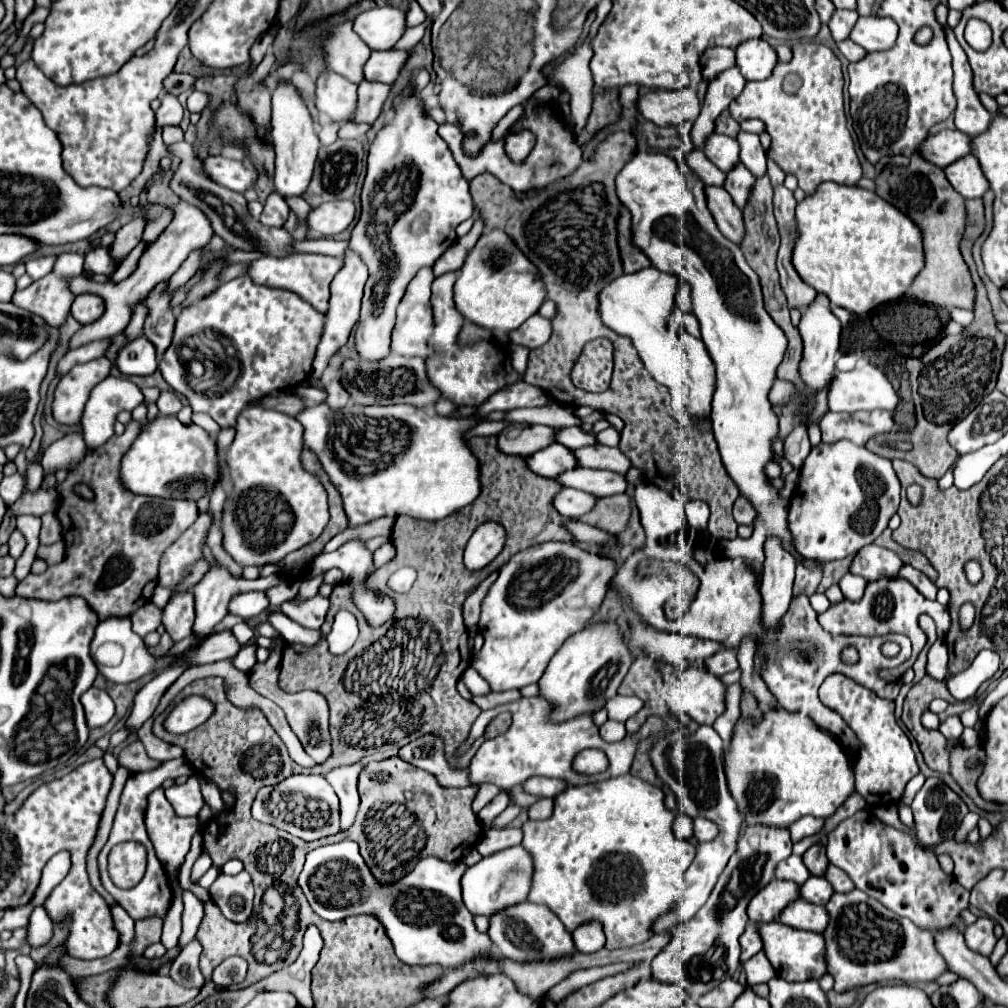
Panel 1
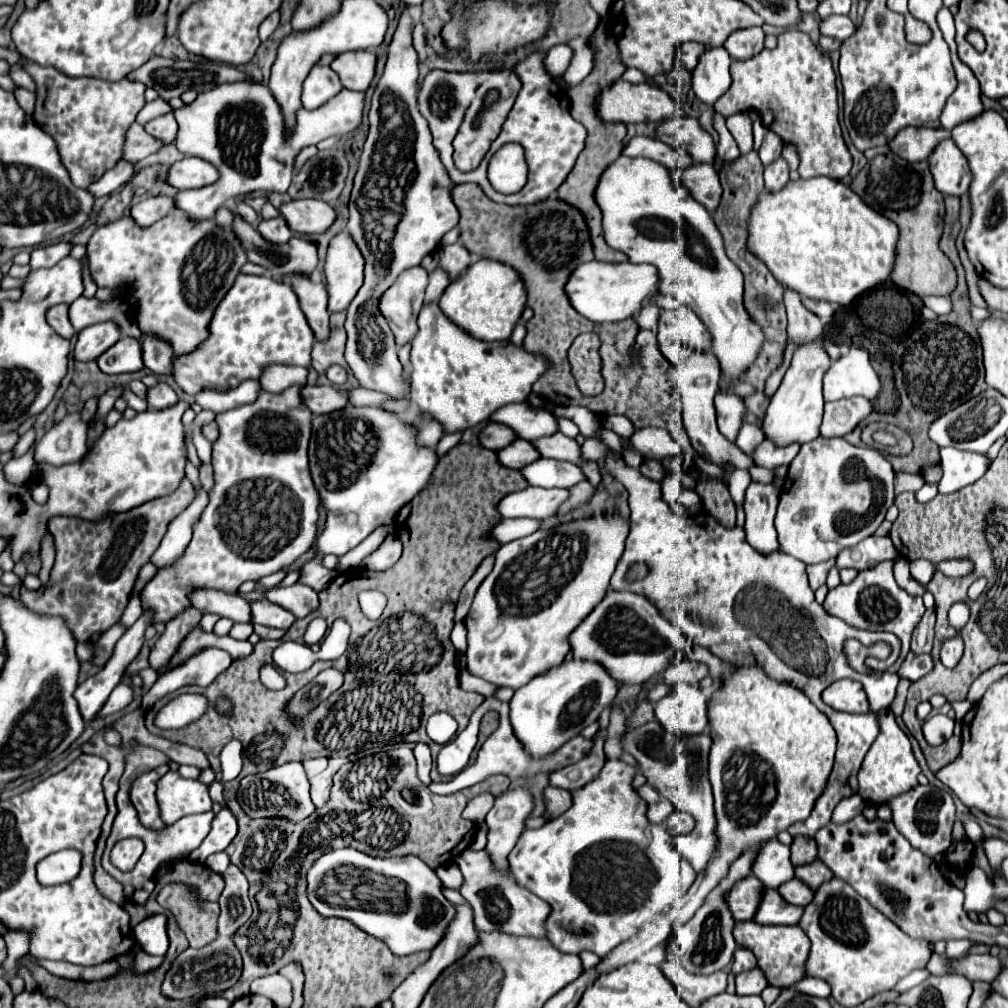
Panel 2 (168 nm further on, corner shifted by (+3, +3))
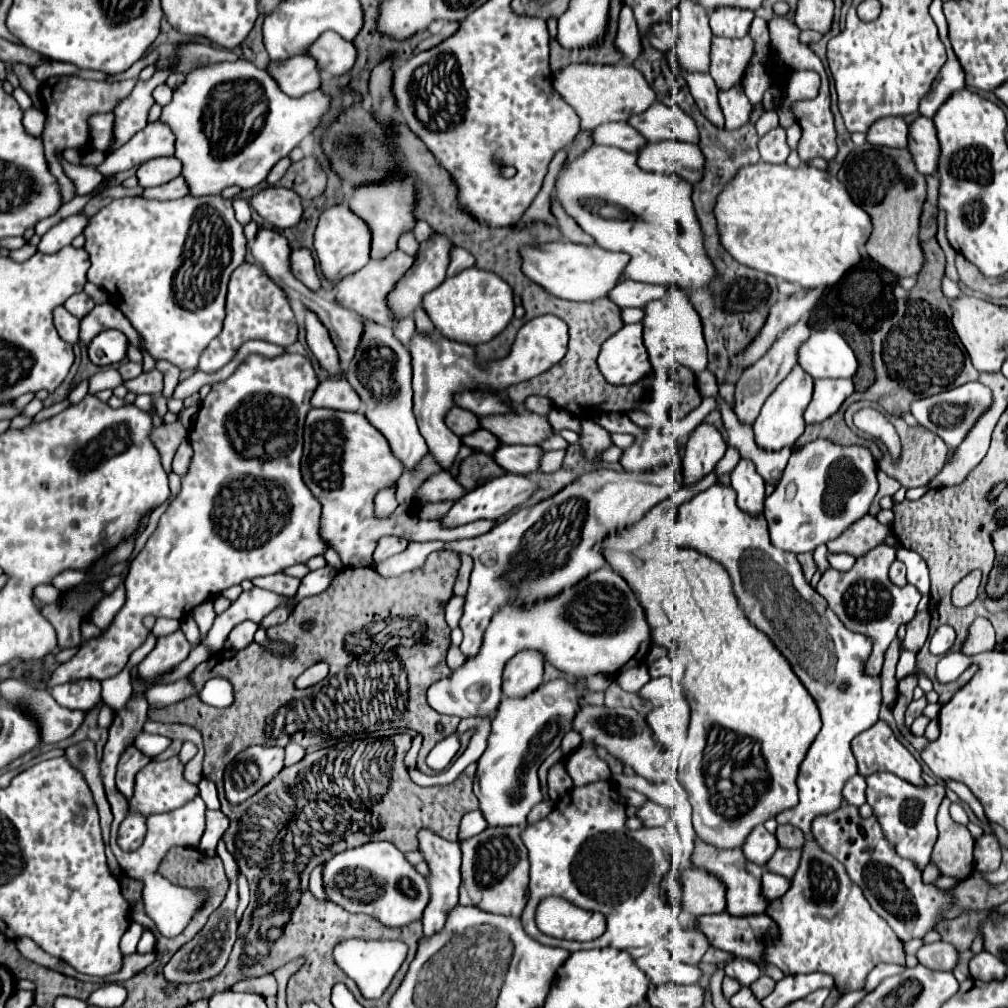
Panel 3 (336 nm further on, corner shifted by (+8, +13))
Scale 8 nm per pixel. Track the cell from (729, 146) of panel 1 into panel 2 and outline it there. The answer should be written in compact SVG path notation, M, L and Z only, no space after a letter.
M672 117L658 125L658 139L686 151L698 163L714 163L716 143L692 117Z

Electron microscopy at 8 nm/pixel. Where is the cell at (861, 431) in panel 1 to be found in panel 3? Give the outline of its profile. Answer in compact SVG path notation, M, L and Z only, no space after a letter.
M815 379L813 399L805 411L805 423L825 421L853 391L851 379Z

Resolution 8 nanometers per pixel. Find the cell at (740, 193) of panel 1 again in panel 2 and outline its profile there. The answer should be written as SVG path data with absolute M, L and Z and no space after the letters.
M720 115L714 117L714 127L716 127L716 131L720 133L720 143L718 143L718 161L714 163L716 171L720 169L722 161L736 161L736 159L740 157L740 151L738 151L738 147L736 147L736 141L734 141L734 137L730 135L730 131L726 129L724 121L726 121L726 119L722 119Z

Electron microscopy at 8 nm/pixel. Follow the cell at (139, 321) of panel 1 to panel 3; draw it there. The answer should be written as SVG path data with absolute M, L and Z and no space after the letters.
M81 291L81 293L77 293L65 301L65 309L71 315L75 315L77 319L83 319L93 309L93 299L85 291Z

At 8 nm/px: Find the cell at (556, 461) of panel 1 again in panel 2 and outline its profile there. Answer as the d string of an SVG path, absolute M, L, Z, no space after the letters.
M514 441L512 445L508 445L506 449L498 451L498 459L502 465L510 467L510 469L522 469L534 461L538 461L538 449L534 449L534 445L530 445L530 441Z

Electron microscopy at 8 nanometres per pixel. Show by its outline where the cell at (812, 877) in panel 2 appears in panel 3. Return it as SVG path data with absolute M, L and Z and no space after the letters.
M777 849L773 853L773 859L769 859L769 863L765 863L765 869L791 879L793 873L797 871L797 865L799 865L797 849Z

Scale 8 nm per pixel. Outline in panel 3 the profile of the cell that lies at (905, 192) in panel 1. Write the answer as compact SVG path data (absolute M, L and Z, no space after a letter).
M865 143L863 147L855 147L843 167L839 169L841 183L845 183L851 199L871 217L873 223L873 231L869 235L869 243L865 243L865 249L869 253L871 259L875 259L879 265L883 265L885 269L889 269L893 275L897 277L913 277L921 271L923 267L923 253L919 247L919 215L921 215L921 207L925 201L925 177L917 173L911 155L907 149L891 149L891 147L873 147L869 143Z

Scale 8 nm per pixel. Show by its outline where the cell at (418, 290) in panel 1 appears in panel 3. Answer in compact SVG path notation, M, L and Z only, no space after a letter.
M393 251L389 253L385 259L371 259L361 271L353 273L353 275L345 275L345 279L339 279L333 287L337 289L335 301L345 307L351 309L355 313L359 313L361 317L387 325L389 323L389 311L385 307L385 295L393 289L393 285L397 283L397 279L413 265L413 257L403 253L403 251Z

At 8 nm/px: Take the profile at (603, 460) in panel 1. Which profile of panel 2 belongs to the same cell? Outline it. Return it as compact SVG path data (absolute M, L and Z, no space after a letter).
M560 431L554 433L554 437L542 437L542 439L534 441L534 445L542 457L562 459L562 461L570 461L574 465L588 463L586 459L582 459L582 445L576 439L562 435Z

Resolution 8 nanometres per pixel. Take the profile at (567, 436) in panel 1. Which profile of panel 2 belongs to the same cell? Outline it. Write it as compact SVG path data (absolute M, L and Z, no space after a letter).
M526 401L504 405L494 411L490 419L512 427L520 439L528 441L534 441L534 437L550 437L554 431L558 431L558 419L550 409L532 407Z

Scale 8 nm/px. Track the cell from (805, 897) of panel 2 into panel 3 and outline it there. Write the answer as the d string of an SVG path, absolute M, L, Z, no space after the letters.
M765 871L763 879L761 879L761 887L763 887L765 899L771 901L771 899L777 899L779 895L783 895L783 893L789 889L789 879Z

